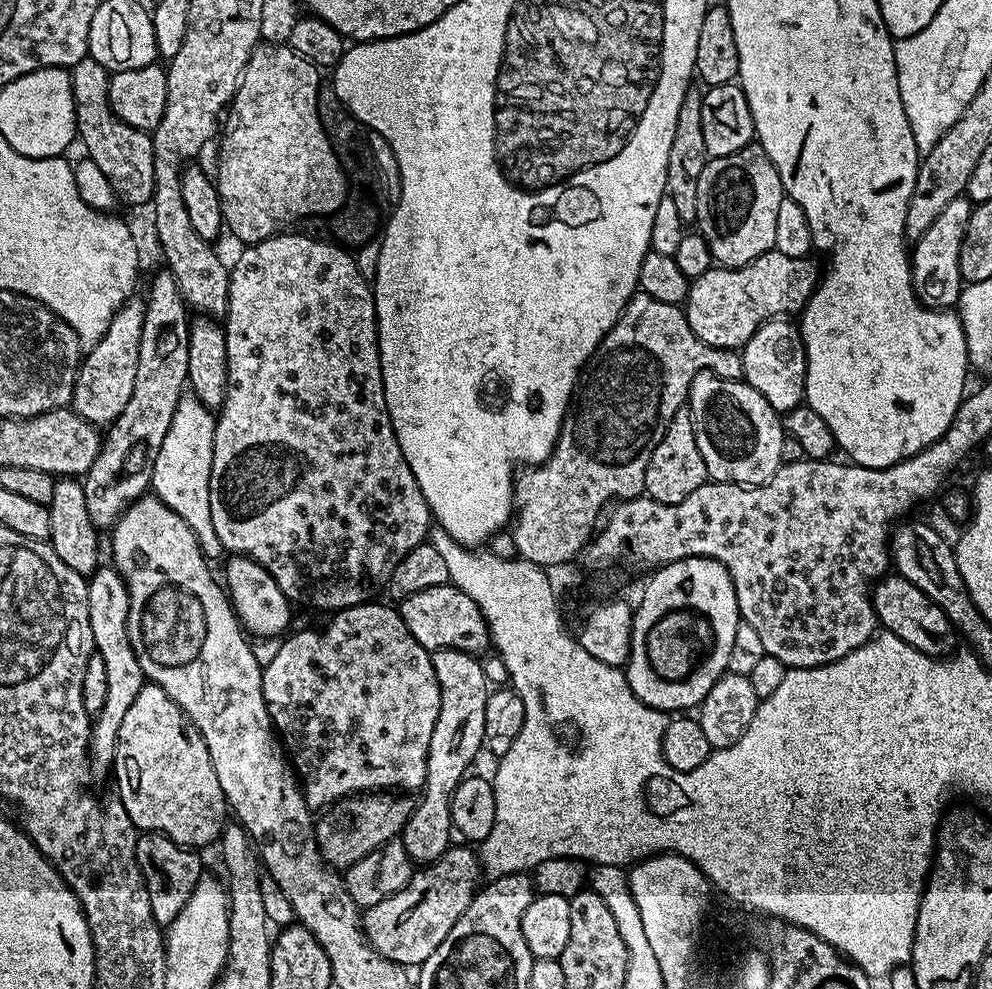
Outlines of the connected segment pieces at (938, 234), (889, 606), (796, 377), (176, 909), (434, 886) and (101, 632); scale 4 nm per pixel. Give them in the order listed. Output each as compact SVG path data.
M967 195L954 198L954 202L950 202L950 206L942 210L942 214L938 214L938 219L931 224L930 230L926 230L911 249L912 284L916 287L916 296L925 308L952 310L959 305L965 285L960 269L960 255L973 207Z
M899 574L885 575L873 587L872 605L876 610L879 627L883 631L893 632L895 636L902 638L902 642L914 646L914 650L922 654L944 658L949 655L948 651L955 646L956 640L958 644L957 633L942 606L930 602L930 598L926 598L926 594L922 594L922 590L914 586L914 582L902 578Z
M786 318L768 320L741 349L744 382L758 390L778 414L785 414L804 400L806 358L799 327Z
M141 831L137 835L138 870L150 894L150 910L157 924L170 925L174 922L174 918L178 918L178 914L182 914L182 906L186 906L202 875L200 860L196 856L199 855L193 849L174 843L169 836L163 836L160 832Z
M449 847L448 851L443 852L439 860L435 860L433 864L413 871L412 881L402 890L390 894L390 898L382 898L382 902L378 902L378 906L363 909L364 935L372 944L372 949L378 954L382 954L382 958L393 960L395 964L401 966L424 964L426 958L430 958L430 954L434 954L434 950L438 950L438 946L442 946L442 942L446 942L446 934L450 934L450 930L454 930L454 922L458 922L458 918L462 918L466 914L466 906L470 906L473 896L482 887L482 879L480 880L482 865L479 855L473 849L471 852L468 848L456 847Z
M101 566L92 573L88 580L88 609L90 610L90 626L94 630L94 642L96 652L106 662L106 682L108 683L108 697L106 706L100 711L100 715L91 721L92 738L90 741L90 768L93 773L104 772L113 767L116 758L116 739L118 730L122 726L122 718L126 718L126 710L138 698L138 690L146 683L142 666L138 666L138 658L128 641L128 587L124 585L124 579L112 566Z

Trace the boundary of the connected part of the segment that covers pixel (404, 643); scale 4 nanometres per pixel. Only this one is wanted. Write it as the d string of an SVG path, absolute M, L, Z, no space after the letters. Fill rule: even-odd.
M369 602L353 608L339 609L333 615L336 617L329 622L328 628L322 629L321 632L293 631L283 641L285 644L269 658L268 664L266 660L262 668L262 694L272 719L272 727L304 789L304 800L313 810L323 810L345 796L365 792L399 790L404 794L412 794L415 788L416 791L423 789L428 778L426 758L430 750L430 734L434 734L434 722L438 722L440 709L440 687L434 674L432 658L429 649L423 648L414 638L414 634L410 634L406 622L395 607L387 608L384 604L376 603Z

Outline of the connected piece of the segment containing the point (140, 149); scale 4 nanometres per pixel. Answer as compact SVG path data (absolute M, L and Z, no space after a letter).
M90 55L70 69L76 111L76 135L84 143L87 159L98 162L98 170L110 178L110 186L121 201L147 205L154 190L154 150L151 135L122 122L108 105L108 69Z

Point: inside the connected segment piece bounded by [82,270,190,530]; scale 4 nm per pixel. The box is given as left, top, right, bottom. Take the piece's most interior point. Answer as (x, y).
(122, 473)

